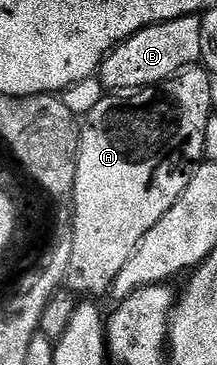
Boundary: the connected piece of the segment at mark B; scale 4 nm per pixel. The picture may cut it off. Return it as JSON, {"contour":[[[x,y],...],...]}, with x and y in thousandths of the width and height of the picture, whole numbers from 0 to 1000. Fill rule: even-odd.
{"contour":[[[820,47],[631,85],[590,112],[553,112],[456,181],[447,222],[493,249],[618,249],[737,233],[926,170],[926,63],[917,47]]]}

